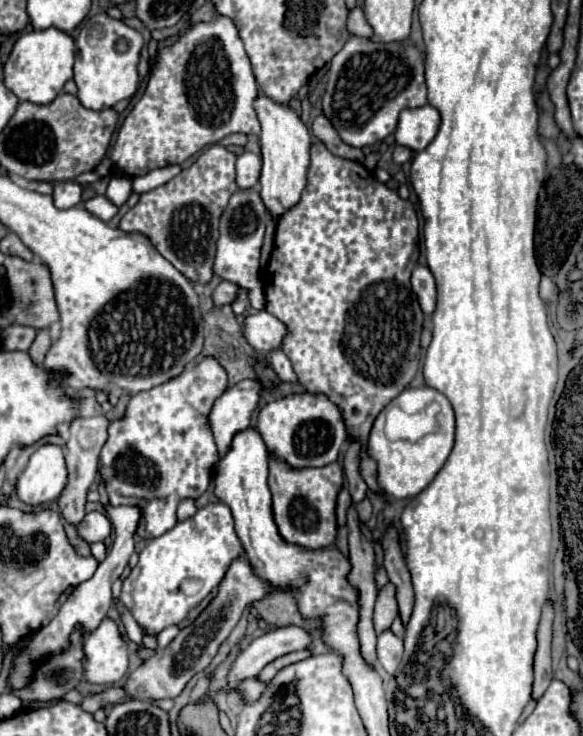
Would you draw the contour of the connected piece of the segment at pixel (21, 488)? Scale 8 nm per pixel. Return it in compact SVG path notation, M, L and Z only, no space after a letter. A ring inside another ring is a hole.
M42 445L30 457L28 467L16 481L16 495L28 505L42 505L58 499L68 481L64 451L58 445Z

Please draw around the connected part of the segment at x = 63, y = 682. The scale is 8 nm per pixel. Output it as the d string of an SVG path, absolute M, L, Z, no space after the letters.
M78 627L70 637L72 647L60 655L48 657L40 663L32 683L20 691L12 691L24 701L50 701L72 691L82 681L82 629Z

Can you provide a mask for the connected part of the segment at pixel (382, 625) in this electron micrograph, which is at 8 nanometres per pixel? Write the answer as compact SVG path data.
M386 583L378 591L378 599L376 599L376 607L374 607L374 629L376 629L376 633L390 629L396 615L398 615L396 587L394 587L394 583Z

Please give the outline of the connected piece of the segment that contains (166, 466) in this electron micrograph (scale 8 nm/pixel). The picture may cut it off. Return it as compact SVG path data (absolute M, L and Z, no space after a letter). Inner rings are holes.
M206 357L196 367L184 369L176 379L170 379L160 387L152 387L148 391L132 395L126 415L110 423L108 441L102 449L98 471L108 489L110 505L142 507L142 519L146 521L148 537L160 537L166 531L170 531L178 523L176 519L178 503L186 497L198 499L206 491L212 477L210 473L218 463L218 451L212 439L212 431L208 427L208 411L224 391L226 391L226 371L212 357Z

